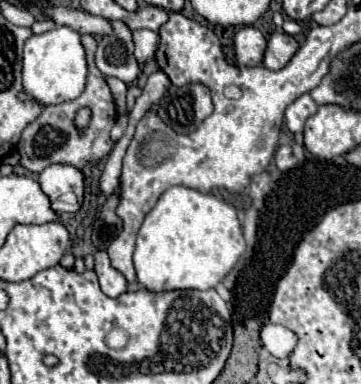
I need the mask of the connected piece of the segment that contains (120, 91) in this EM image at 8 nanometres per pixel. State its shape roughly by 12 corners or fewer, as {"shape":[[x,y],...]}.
{"shape":[[107,78],[117,108],[125,110],[127,86],[117,78]]}

